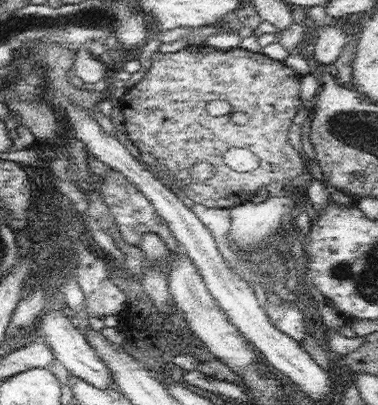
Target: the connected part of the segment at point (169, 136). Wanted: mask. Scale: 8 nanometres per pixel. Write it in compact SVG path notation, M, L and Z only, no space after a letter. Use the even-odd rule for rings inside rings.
M188 45L174 53L156 52L150 60L150 68L144 78L128 89L119 99L119 107L124 115L124 125L129 138L139 151L150 153L159 165L166 167L178 182L184 182L183 197L189 203L198 203L204 207L231 209L250 202L258 189L274 182L291 187L292 179L305 171L302 155L290 144L288 131L292 125L295 112L301 102L301 75L284 61L270 59L259 52L247 51L243 48L219 50L208 45ZM222 99L231 107L231 111L221 117L208 114L208 103ZM234 113L244 113L248 121L237 126L232 121ZM230 147L246 147L260 158L256 170L238 172L229 168L222 160L222 155ZM208 162L215 167L215 176L206 182L192 182L191 169L197 163Z

